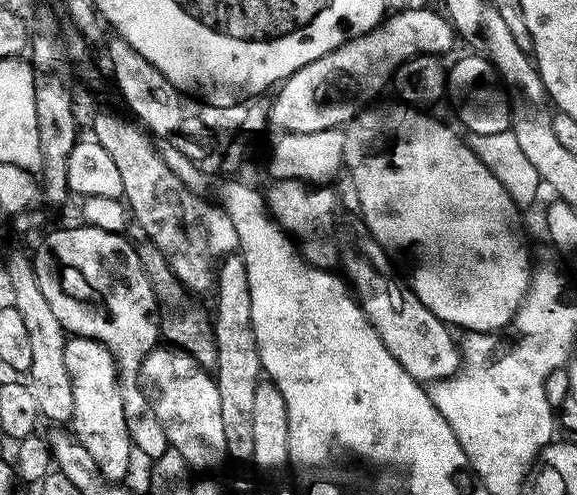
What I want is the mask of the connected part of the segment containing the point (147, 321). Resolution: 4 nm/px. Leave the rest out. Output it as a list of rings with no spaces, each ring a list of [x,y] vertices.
[[[76,224],[70,230],[53,230],[49,234],[49,250],[53,253],[53,258],[57,261],[57,271],[53,274],[53,279],[42,281],[41,291],[43,296],[47,296],[47,304],[51,304],[51,312],[55,312],[55,316],[59,319],[59,324],[70,335],[79,338],[90,338],[99,344],[103,344],[111,352],[111,356],[117,365],[117,382],[121,385],[121,395],[123,396],[123,416],[127,416],[127,432],[129,438],[133,442],[134,451],[138,455],[146,454],[149,460],[156,460],[159,456],[163,456],[165,450],[170,449],[167,436],[163,432],[163,428],[159,424],[159,420],[155,420],[155,412],[151,412],[151,404],[147,404],[147,396],[143,396],[141,385],[139,384],[139,368],[143,364],[143,360],[149,355],[154,346],[159,342],[159,327],[157,324],[157,301],[151,292],[151,284],[147,280],[147,276],[143,272],[143,264],[141,257],[137,255],[137,246],[128,242],[125,234],[116,234],[115,232],[103,232],[103,228],[95,228],[94,226],[86,226],[84,224]]]

